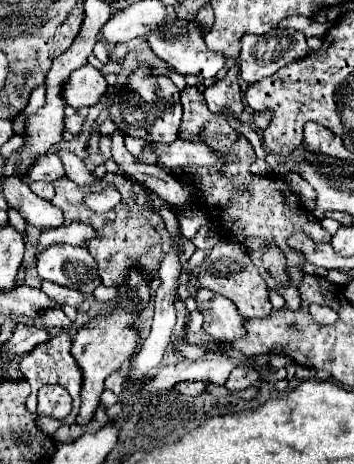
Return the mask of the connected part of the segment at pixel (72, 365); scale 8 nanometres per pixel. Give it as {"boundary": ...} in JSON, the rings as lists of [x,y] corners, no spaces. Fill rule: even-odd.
{"boundary":[[[62,332],[62,334],[54,336],[54,338],[50,338],[48,342],[38,344],[30,354],[24,356],[24,360],[20,362],[20,368],[22,368],[22,376],[24,376],[24,380],[32,386],[32,394],[28,396],[28,402],[26,402],[26,406],[28,406],[30,412],[36,412],[36,406],[38,406],[38,402],[36,402],[36,394],[38,394],[38,388],[42,388],[44,384],[60,384],[60,386],[64,386],[64,388],[68,390],[68,394],[72,396],[72,412],[70,412],[62,422],[60,422],[60,420],[54,420],[54,418],[50,418],[50,416],[38,416],[38,426],[42,428],[42,432],[46,432],[46,434],[54,434],[60,426],[64,426],[64,424],[72,424],[72,422],[76,420],[76,416],[78,416],[78,408],[80,408],[82,372],[80,372],[80,368],[78,368],[78,364],[74,362],[72,354],[70,354],[70,336],[68,336],[66,332]]]}

